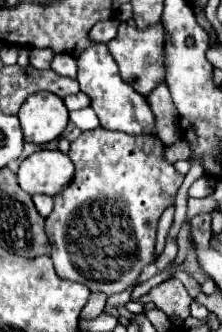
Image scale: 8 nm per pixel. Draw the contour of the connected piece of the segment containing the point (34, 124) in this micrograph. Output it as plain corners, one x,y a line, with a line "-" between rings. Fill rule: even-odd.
38,91
24,101
22,109
18,111
18,119
24,139
28,143
44,145
62,135
68,125
68,109
58,95

